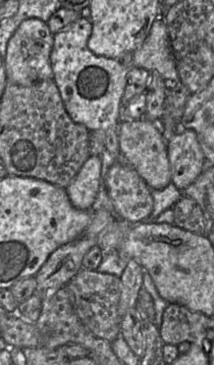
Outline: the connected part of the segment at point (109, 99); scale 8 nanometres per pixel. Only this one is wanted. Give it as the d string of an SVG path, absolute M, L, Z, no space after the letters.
M80 18L53 35L54 43L50 54L53 80L71 120L84 125L89 131L103 131L106 150L115 157L116 162L127 163L124 156L120 156L119 113L127 84L127 74L132 67L121 65L117 59L93 54L87 46L91 33L91 21Z

